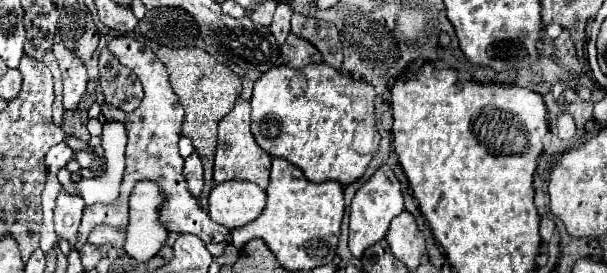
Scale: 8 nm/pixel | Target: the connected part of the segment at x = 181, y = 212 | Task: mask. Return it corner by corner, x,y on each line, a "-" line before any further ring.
117,36
117,38
109,38
107,42
109,52
113,52
123,66
137,70
137,76
143,84
145,90
145,100
141,102
141,106
133,112
121,112
117,108
113,108
111,104
103,104
101,112
103,116
111,122
117,120
121,124
125,124
127,130
127,150
125,150
125,176
123,176
123,184
121,184
121,194
113,204
95,204
95,206
87,206
83,212
83,220
79,226
79,236
77,236
77,248
81,248
87,242
89,232
99,226
99,224
107,224
107,226
115,226
125,230
127,228
127,220
129,220
129,194
133,190
133,186
139,180
155,180
161,184
163,192
165,192
165,202
161,210
159,210
159,219
167,222
171,232
179,232
179,234
195,234
197,238
201,238
203,242
223,242
229,238
229,230
221,224
215,224
205,210
199,206
199,202
191,196
187,184
185,184
185,176
183,176
183,158
179,154
177,142
181,138
181,120
183,120
183,106
179,102
179,98
175,96
175,92
169,86
169,78
167,78
167,70
163,66
163,62
153,54
153,50
149,46
145,46
139,40
133,40
129,36

